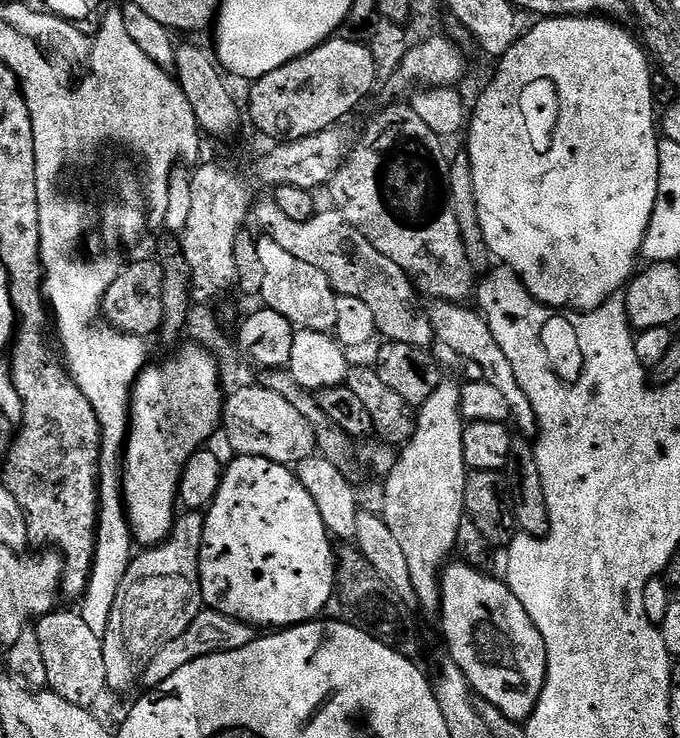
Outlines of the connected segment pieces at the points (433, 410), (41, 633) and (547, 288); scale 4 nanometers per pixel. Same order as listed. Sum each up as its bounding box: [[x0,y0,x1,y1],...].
[[382,378,469,613],[34,610,108,709],[466,14,661,312]]

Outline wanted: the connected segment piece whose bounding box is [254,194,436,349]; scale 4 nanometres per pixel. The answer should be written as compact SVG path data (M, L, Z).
M268 194L255 201L254 220L255 216L263 235L278 242L278 246L294 254L294 258L302 258L302 262L318 266L318 270L326 274L337 296L362 298L362 302L366 302L374 313L376 331L381 337L385 336L385 341L419 348L433 347L436 335L425 305L420 305L422 296L413 277L404 272L398 262L390 262L390 258L378 251L357 228L350 226L340 212L320 210L306 222L294 222L294 218L286 218L275 195Z

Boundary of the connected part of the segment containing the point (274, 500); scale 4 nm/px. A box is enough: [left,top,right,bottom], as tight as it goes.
[200,456,337,630]

